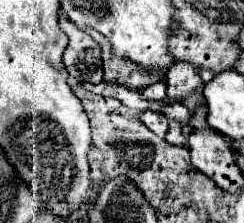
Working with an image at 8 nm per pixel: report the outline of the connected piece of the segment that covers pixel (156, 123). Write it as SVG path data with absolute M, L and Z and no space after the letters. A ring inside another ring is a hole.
M144 111L144 113L140 115L140 121L142 121L150 131L154 131L158 137L164 137L166 131L168 131L168 119L166 119L164 115L160 115L160 113Z

